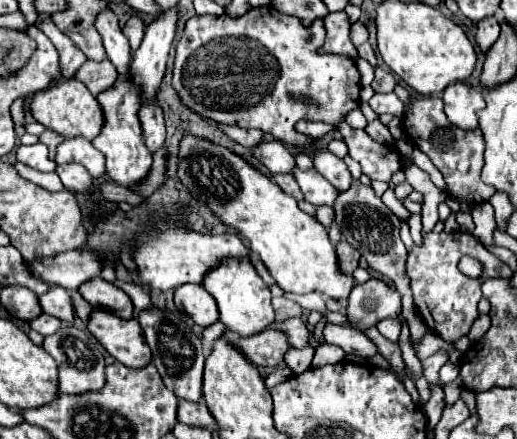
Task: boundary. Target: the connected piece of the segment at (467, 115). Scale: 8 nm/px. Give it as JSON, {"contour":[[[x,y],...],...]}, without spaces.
{"contour":[[[457,81],[445,89],[443,101],[445,101],[445,115],[453,125],[461,127],[463,131],[473,131],[479,127],[477,111],[485,107],[481,89]]]}

